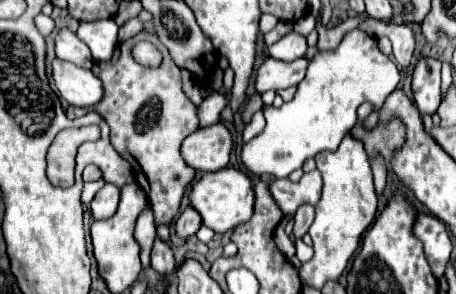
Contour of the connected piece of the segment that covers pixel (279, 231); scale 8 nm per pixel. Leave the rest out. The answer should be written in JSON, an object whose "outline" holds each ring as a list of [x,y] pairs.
{"outline":[[[282,217],[282,221],[278,223],[278,227],[276,227],[276,231],[274,231],[274,241],[276,241],[278,249],[290,259],[290,257],[294,255],[294,243],[292,243],[292,239],[286,235],[286,231],[284,231],[286,223],[288,223],[288,217]]]}

